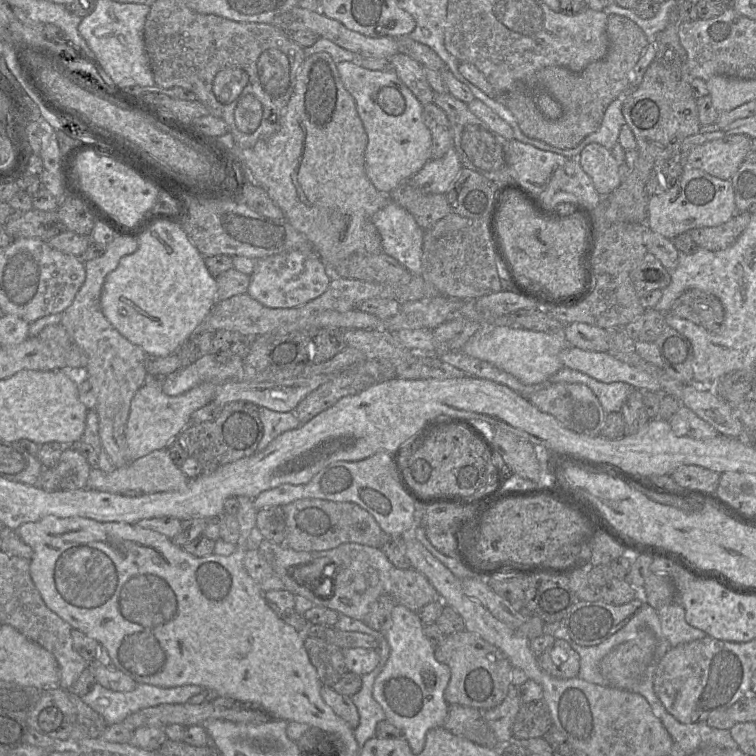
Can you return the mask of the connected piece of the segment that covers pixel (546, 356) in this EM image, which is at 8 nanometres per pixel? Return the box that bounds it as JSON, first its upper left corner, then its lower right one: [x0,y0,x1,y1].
[463,325,569,384]

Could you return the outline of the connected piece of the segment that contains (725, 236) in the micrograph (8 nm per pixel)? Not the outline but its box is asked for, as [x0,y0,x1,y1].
[687,212,751,251]

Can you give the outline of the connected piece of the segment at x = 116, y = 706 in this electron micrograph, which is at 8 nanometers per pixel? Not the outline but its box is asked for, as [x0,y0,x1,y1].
[83,683,204,726]

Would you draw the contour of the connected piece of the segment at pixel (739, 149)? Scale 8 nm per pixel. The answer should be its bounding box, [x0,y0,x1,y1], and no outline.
[683,134,751,180]

